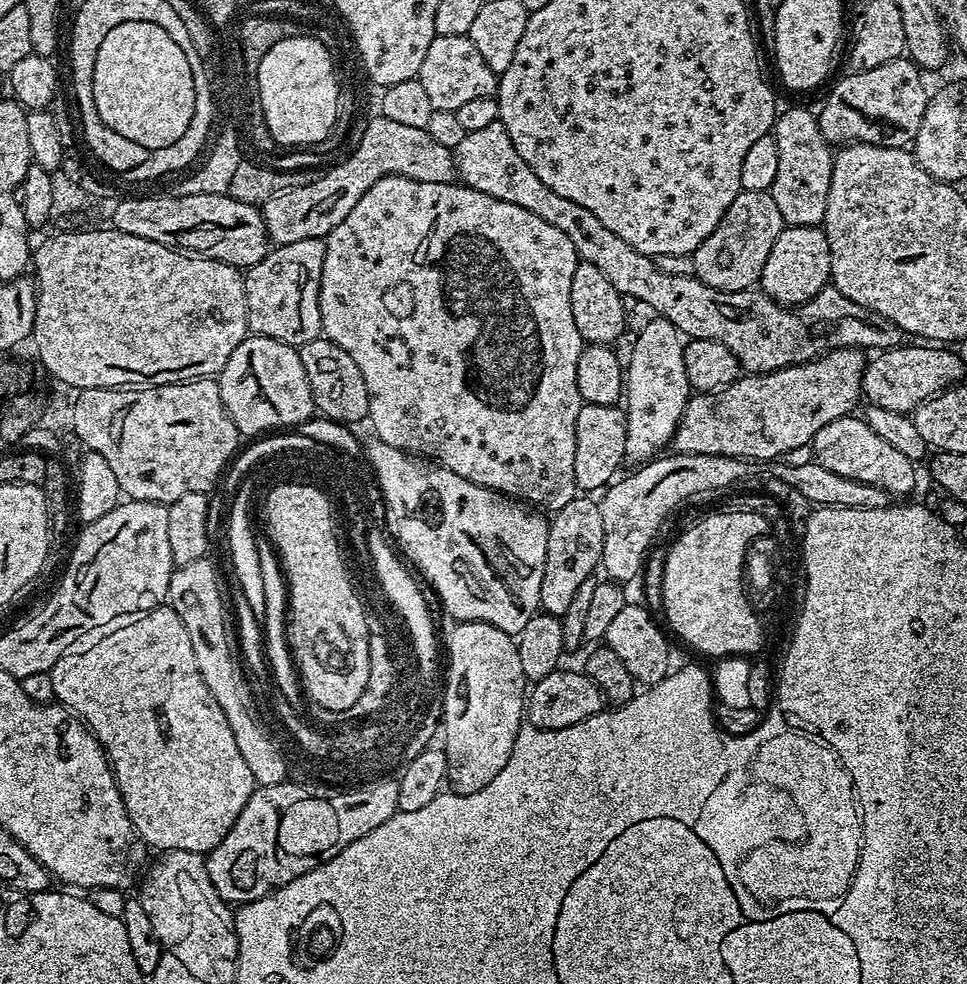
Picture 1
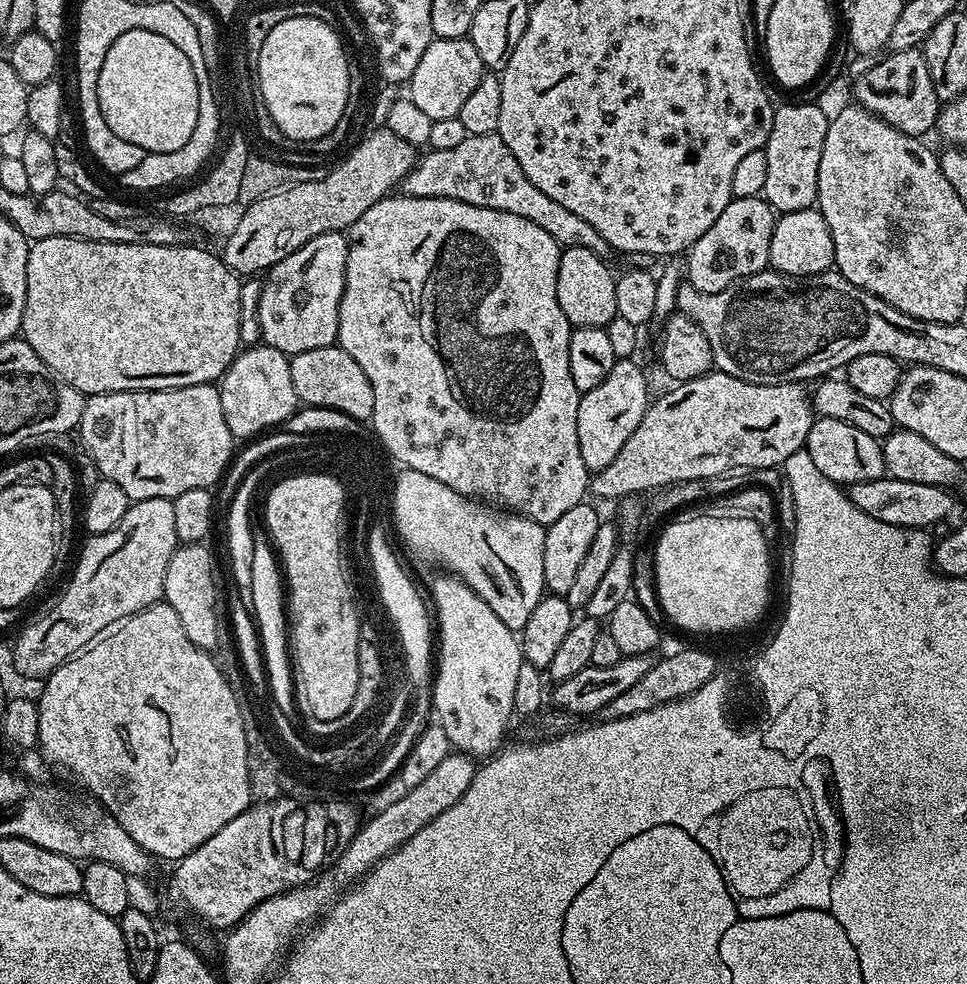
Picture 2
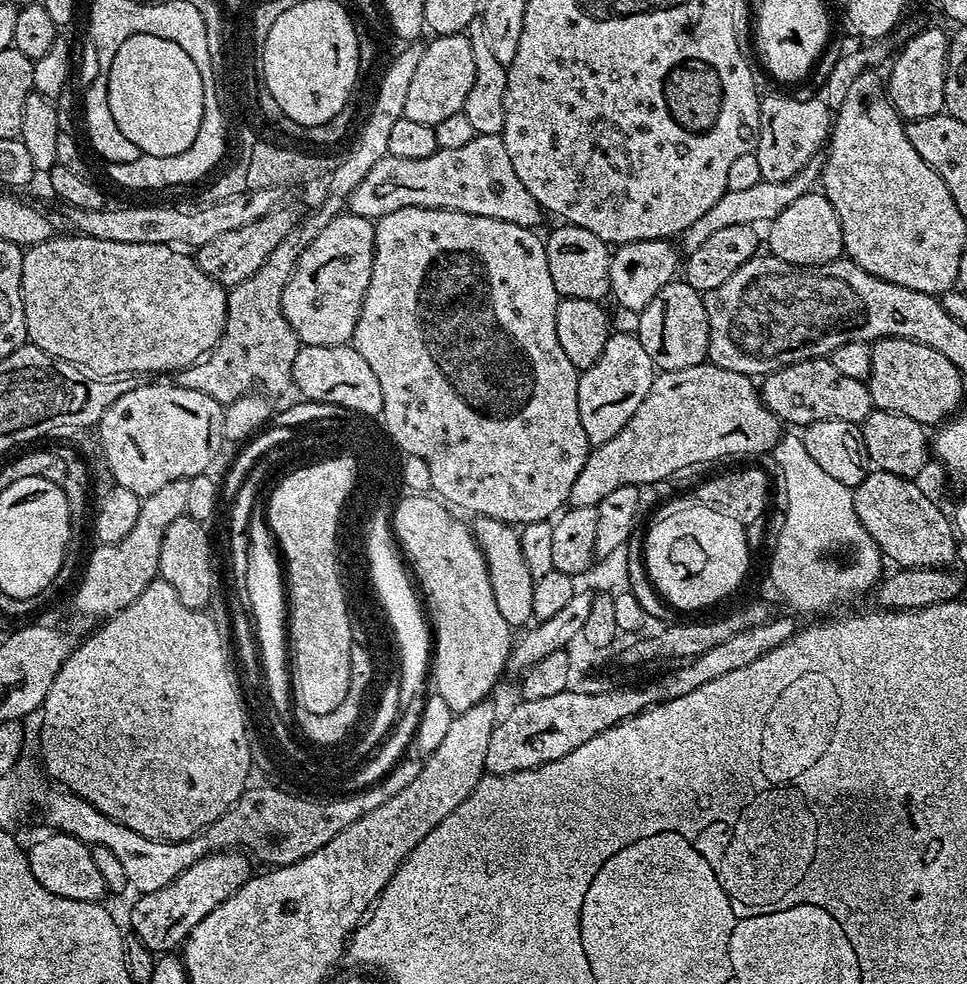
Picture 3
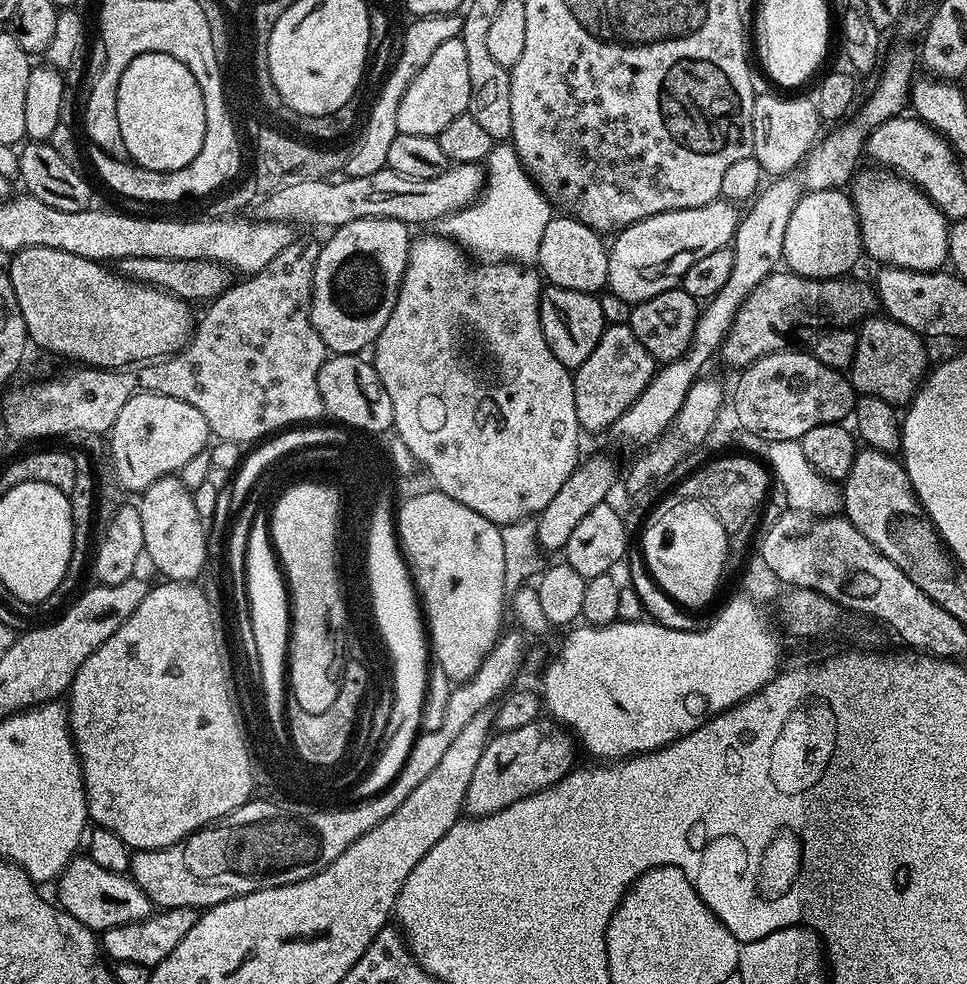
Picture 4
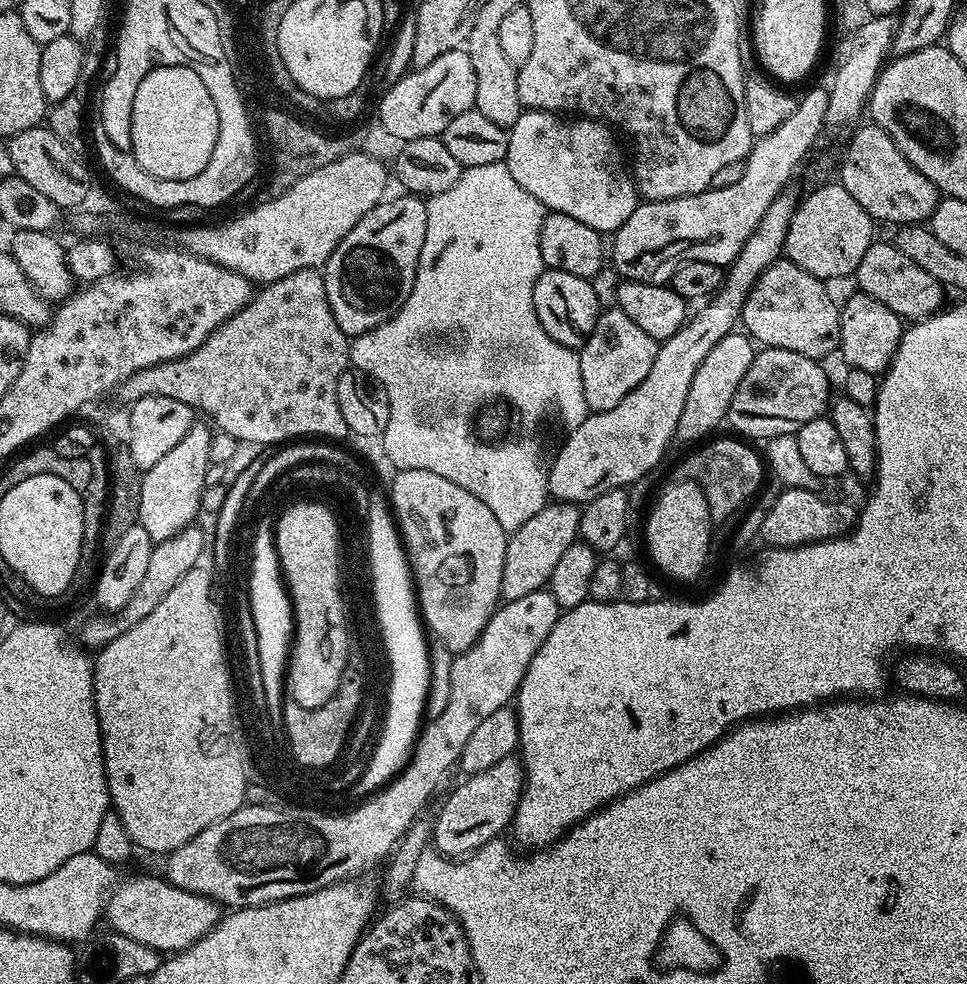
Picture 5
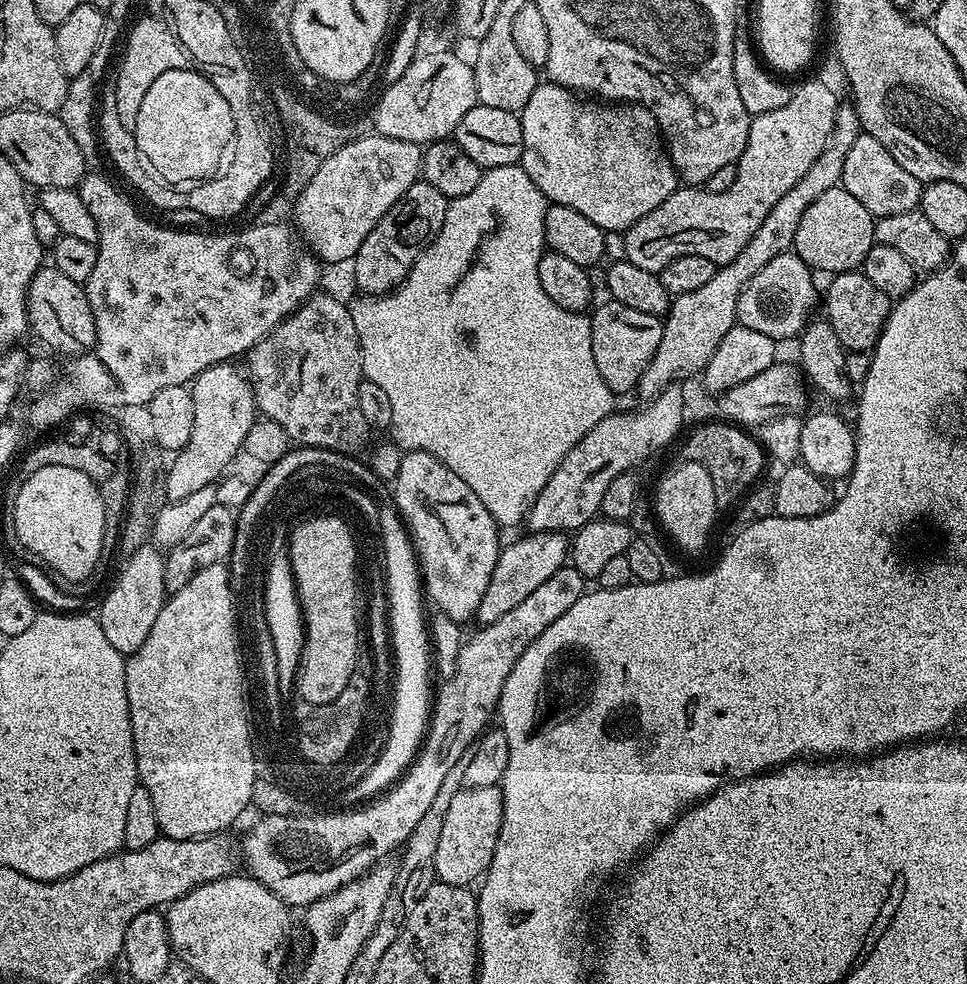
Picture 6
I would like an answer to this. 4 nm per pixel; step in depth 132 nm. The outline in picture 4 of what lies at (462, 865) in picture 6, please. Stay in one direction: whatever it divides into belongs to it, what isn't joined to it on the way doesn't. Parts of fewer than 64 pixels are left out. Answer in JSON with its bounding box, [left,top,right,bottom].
[464,718,578,818]

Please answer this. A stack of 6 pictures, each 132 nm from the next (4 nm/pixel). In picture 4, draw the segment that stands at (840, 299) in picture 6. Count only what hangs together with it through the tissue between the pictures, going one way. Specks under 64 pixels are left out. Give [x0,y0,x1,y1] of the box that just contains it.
[850,314,929,406]

